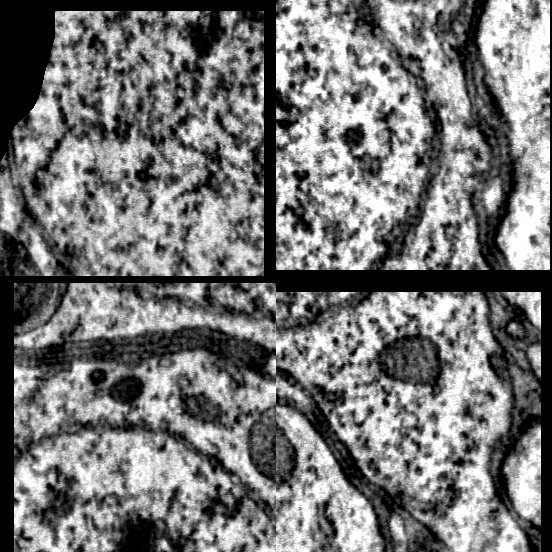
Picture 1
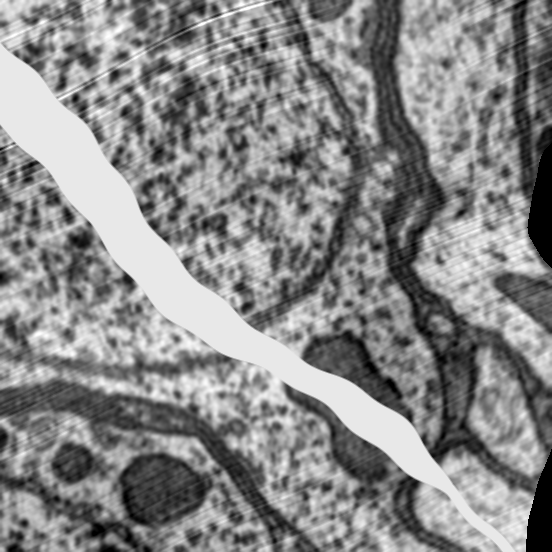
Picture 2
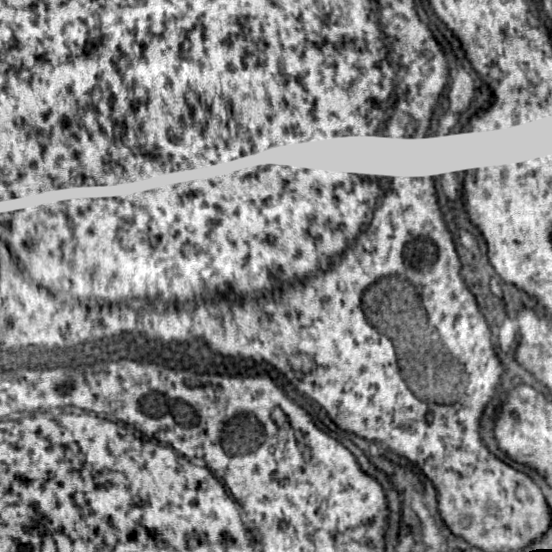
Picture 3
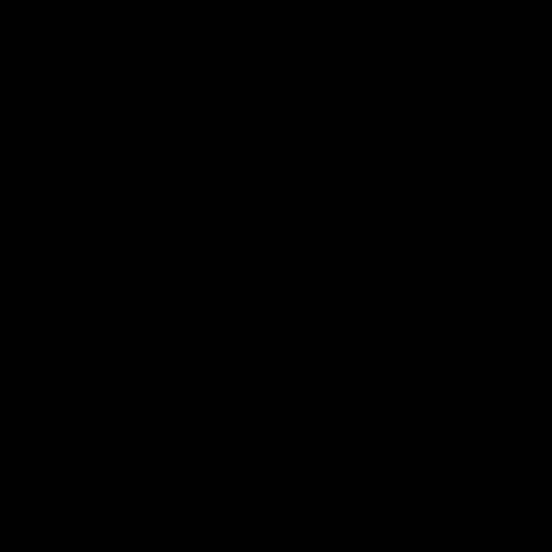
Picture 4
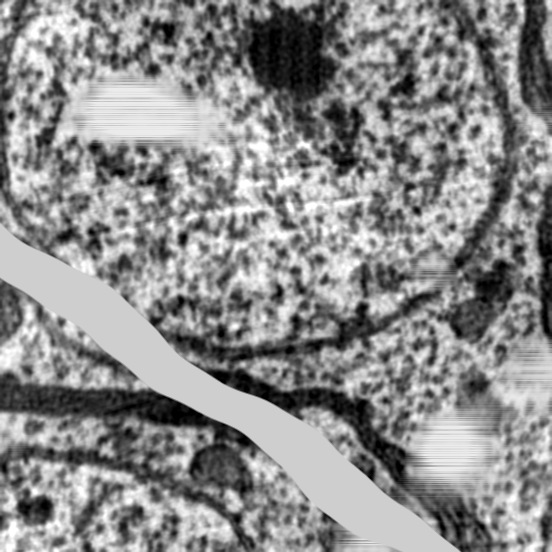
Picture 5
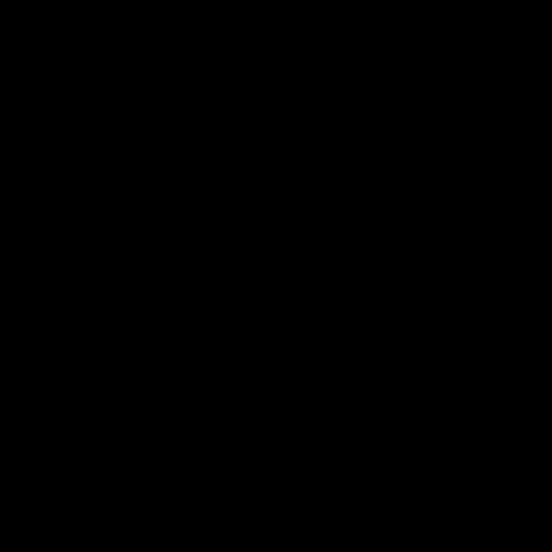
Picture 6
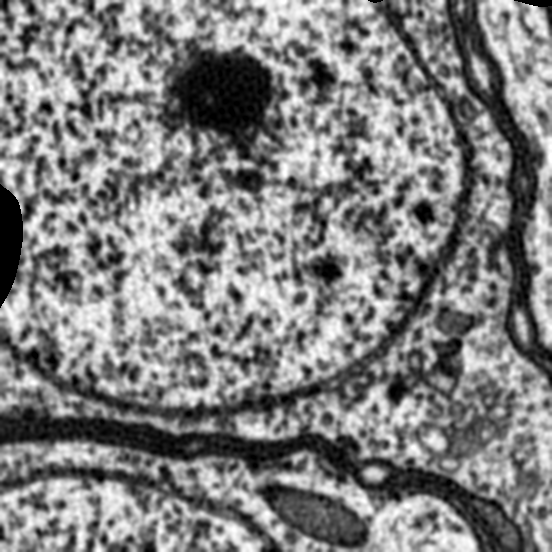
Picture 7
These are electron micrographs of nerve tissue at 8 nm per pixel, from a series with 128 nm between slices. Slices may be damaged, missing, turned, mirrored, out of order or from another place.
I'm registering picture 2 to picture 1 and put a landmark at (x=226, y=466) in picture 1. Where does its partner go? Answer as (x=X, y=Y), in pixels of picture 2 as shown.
(x=86, y=518)

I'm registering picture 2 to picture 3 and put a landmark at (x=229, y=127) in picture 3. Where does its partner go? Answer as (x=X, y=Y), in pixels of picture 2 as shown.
(x=212, y=192)

